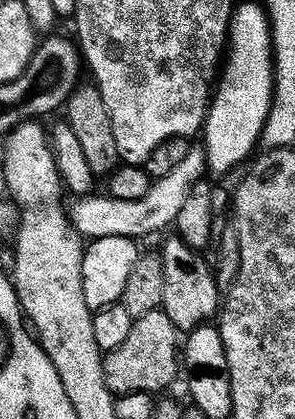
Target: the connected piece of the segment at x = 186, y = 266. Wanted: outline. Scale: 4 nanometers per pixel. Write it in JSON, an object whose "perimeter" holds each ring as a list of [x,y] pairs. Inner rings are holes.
{"perimeter":[[[170,236],[163,242],[161,257],[165,272],[162,310],[169,320],[173,320],[175,329],[186,332],[210,323],[221,309],[221,291],[214,280],[212,263],[198,250],[189,248],[185,240]]]}

